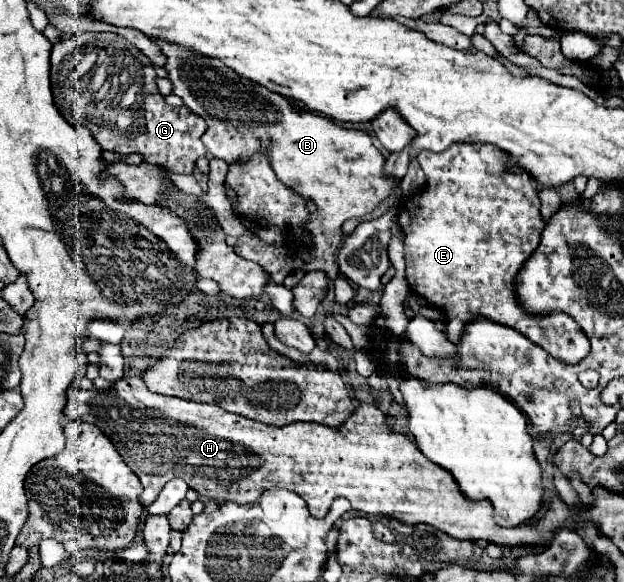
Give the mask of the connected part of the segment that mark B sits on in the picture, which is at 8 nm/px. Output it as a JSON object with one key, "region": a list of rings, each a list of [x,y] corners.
{"region":[[[170,45],[170,61],[164,69],[172,79],[174,93],[184,99],[184,105],[190,111],[204,117],[208,129],[202,135],[202,143],[206,143],[206,149],[214,157],[230,165],[236,159],[246,159],[258,149],[268,147],[272,151],[270,165],[278,179],[298,191],[304,199],[312,199],[318,207],[304,227],[314,235],[312,247],[294,240],[275,246],[258,237],[240,237],[234,249],[270,271],[272,281],[280,285],[290,271],[300,269],[326,271],[330,279],[336,279],[340,271],[334,263],[334,251],[340,243],[340,225],[352,217],[372,213],[398,185],[396,177],[386,175],[386,157],[372,143],[372,137],[366,131],[346,129],[324,117],[306,113],[286,97],[238,77],[218,59],[178,49],[176,45]]]}

